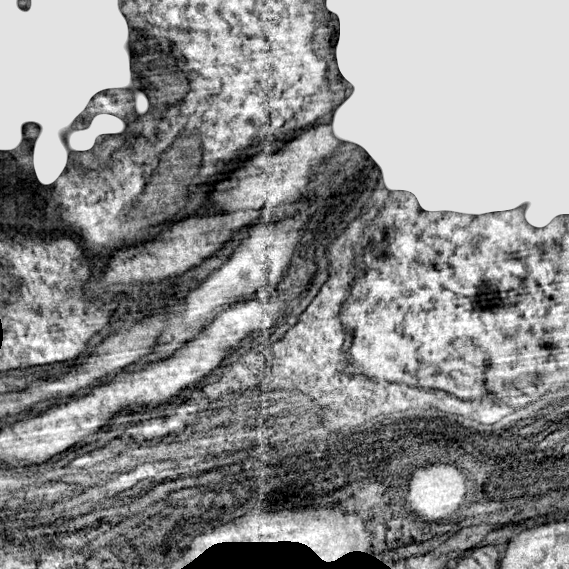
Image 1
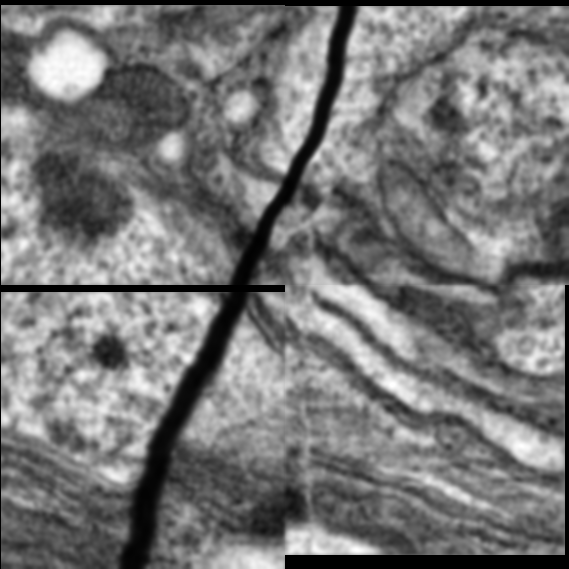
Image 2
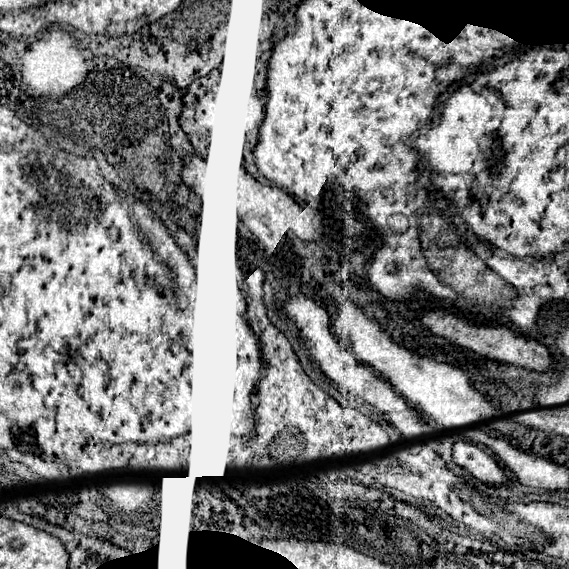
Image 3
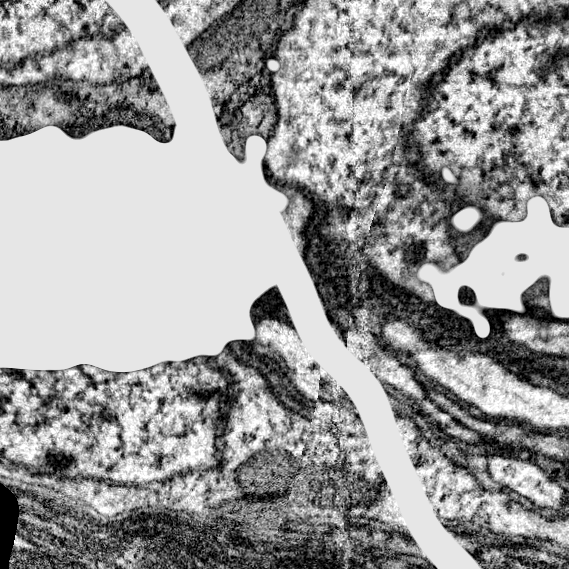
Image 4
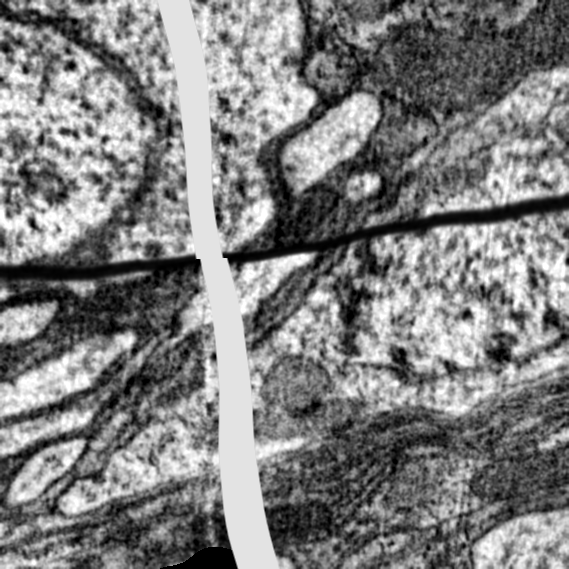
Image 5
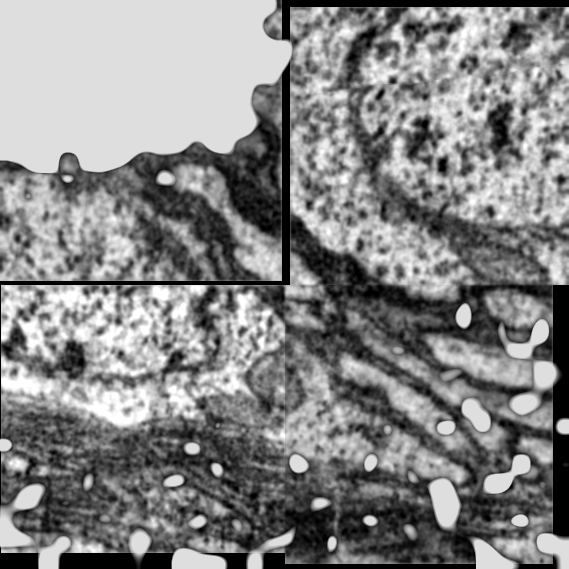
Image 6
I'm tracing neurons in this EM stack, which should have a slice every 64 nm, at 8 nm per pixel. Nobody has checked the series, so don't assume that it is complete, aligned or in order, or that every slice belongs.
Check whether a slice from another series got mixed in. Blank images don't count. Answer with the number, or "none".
none

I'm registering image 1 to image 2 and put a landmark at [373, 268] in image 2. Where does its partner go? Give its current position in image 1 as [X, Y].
[206, 241]

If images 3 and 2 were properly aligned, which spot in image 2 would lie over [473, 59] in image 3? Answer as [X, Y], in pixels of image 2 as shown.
[406, 52]

